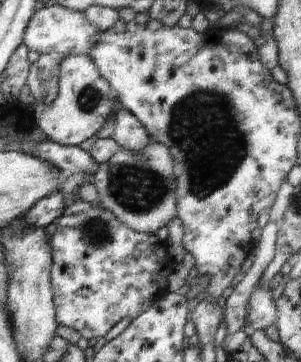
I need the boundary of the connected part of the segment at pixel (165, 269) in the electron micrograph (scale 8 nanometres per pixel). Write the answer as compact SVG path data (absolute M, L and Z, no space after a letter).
M76 200L72 202L70 206L66 207L62 216L56 220L56 231L50 238L50 246L52 246L52 268L51 268L51 284L52 284L52 294L53 294L53 304L54 312L56 316L56 323L61 326L66 326L70 329L80 332L83 338L89 340L91 343L96 342L99 338L102 338L110 332L114 325L118 324L120 320L124 318L134 318L138 317L142 312L145 312L156 300L160 297L169 293L168 291L168 276L174 272L176 268L177 261L168 254L168 244L163 243L157 234L145 234L132 230L123 224L102 205L94 205L90 202L84 200Z

